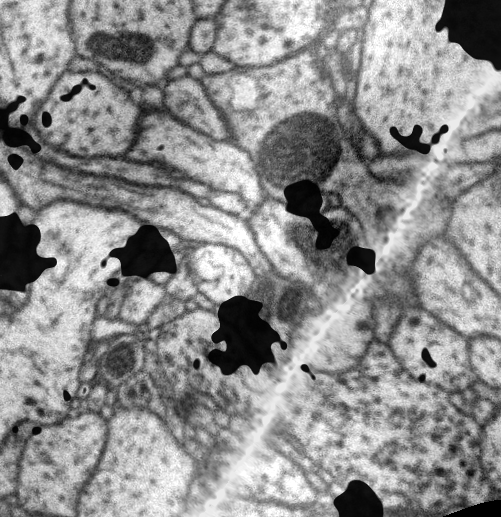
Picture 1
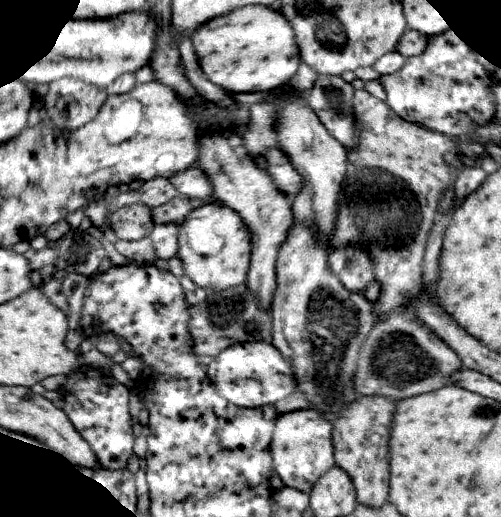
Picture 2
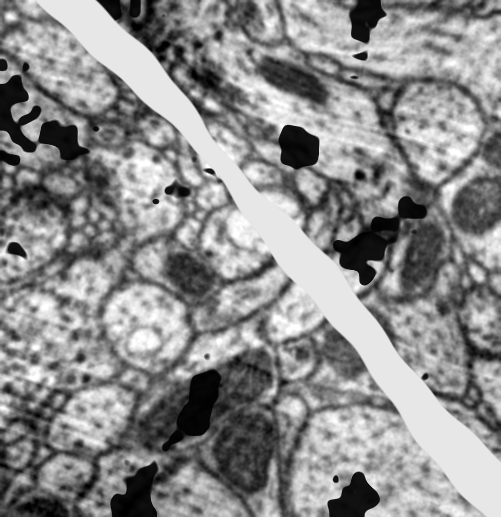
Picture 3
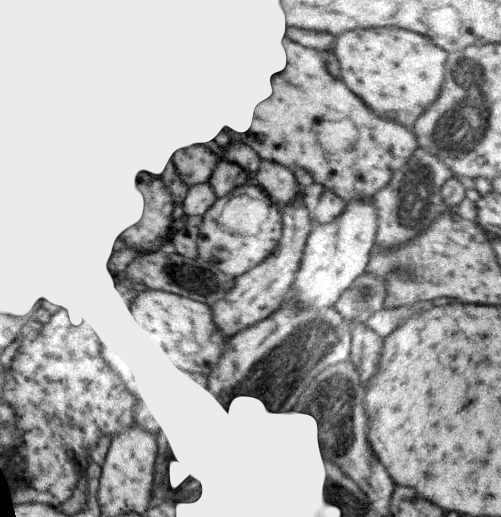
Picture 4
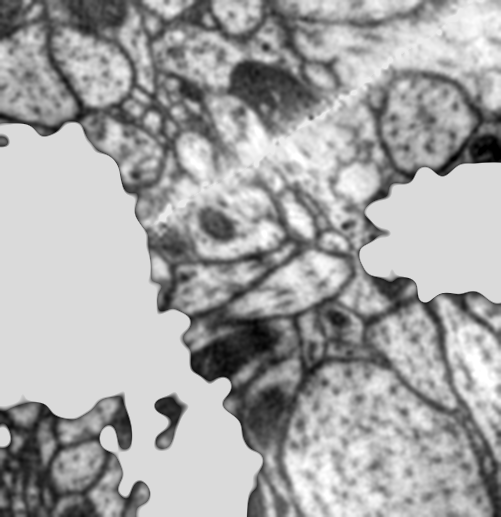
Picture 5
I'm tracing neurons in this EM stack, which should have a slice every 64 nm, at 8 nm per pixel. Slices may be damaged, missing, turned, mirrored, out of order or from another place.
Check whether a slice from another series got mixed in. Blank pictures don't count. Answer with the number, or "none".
none

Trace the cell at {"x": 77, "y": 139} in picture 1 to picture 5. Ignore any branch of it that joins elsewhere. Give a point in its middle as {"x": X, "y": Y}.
{"x": 431, "y": 130}

